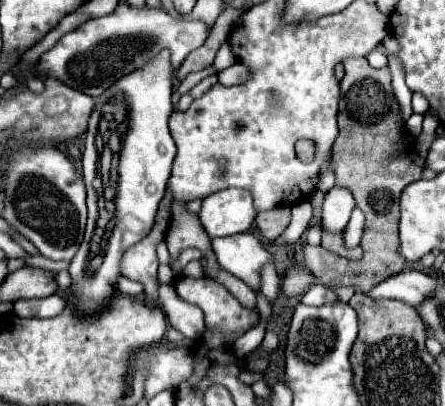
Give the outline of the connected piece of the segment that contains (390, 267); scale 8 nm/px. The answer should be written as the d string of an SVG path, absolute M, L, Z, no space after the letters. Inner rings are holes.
M365 57L347 59L345 77L341 81L339 101L339 137L333 143L335 183L353 191L357 207L365 213L365 231L361 237L363 259L348 261L321 245L304 245L305 265L319 277L319 283L327 287L353 287L357 291L369 291L377 283L403 271L407 261L399 251L399 195L401 191L421 179L421 167L413 163L409 153L387 163L387 155L395 147L409 143L405 129L399 125L399 107L391 91L391 73L387 67L373 69Z

